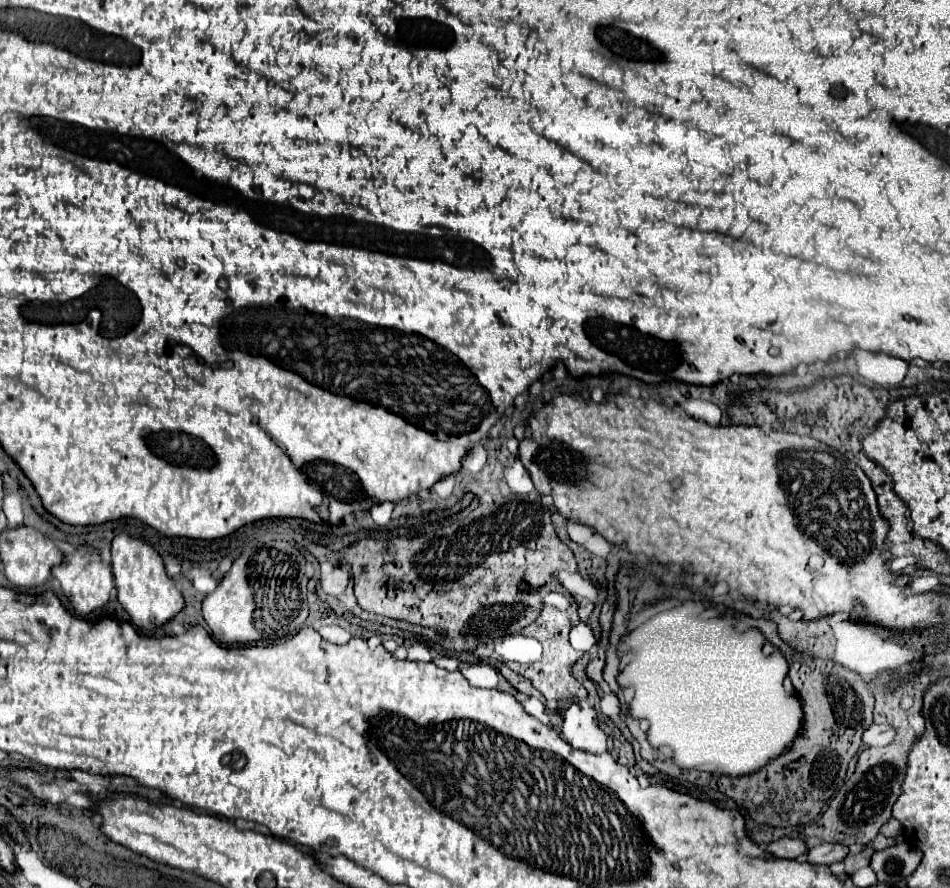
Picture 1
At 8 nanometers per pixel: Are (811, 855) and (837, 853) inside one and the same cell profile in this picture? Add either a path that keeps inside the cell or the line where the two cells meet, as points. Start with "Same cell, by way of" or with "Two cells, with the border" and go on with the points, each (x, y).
Same cell, by way of (821, 859)

